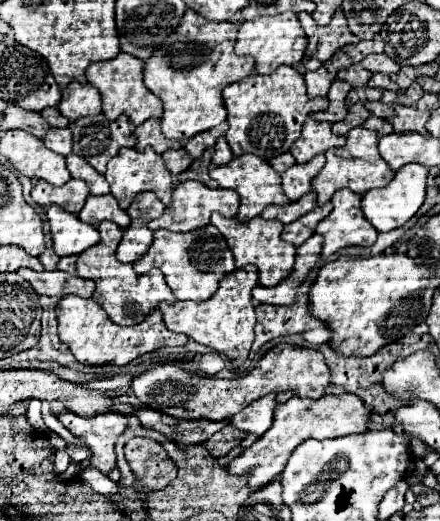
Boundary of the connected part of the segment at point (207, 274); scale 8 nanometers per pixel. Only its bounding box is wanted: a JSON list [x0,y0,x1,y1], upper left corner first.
[134,224,234,302]

